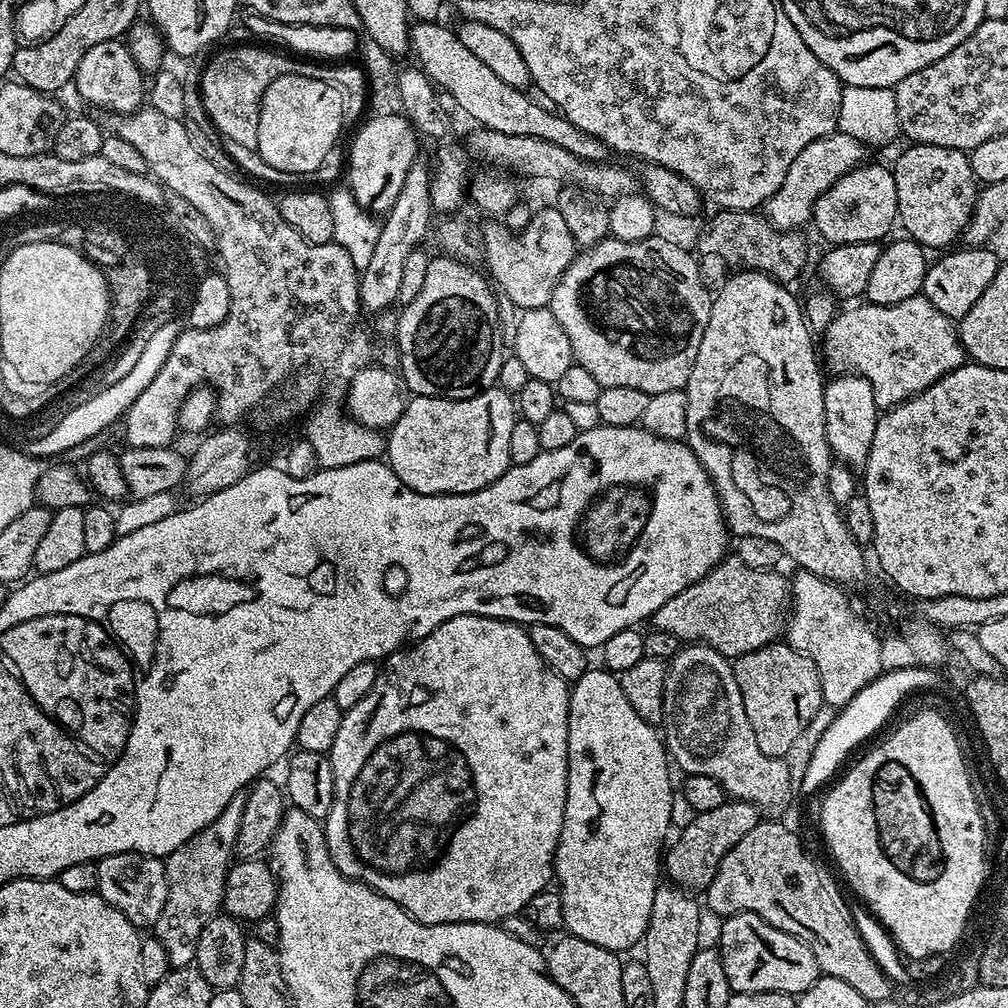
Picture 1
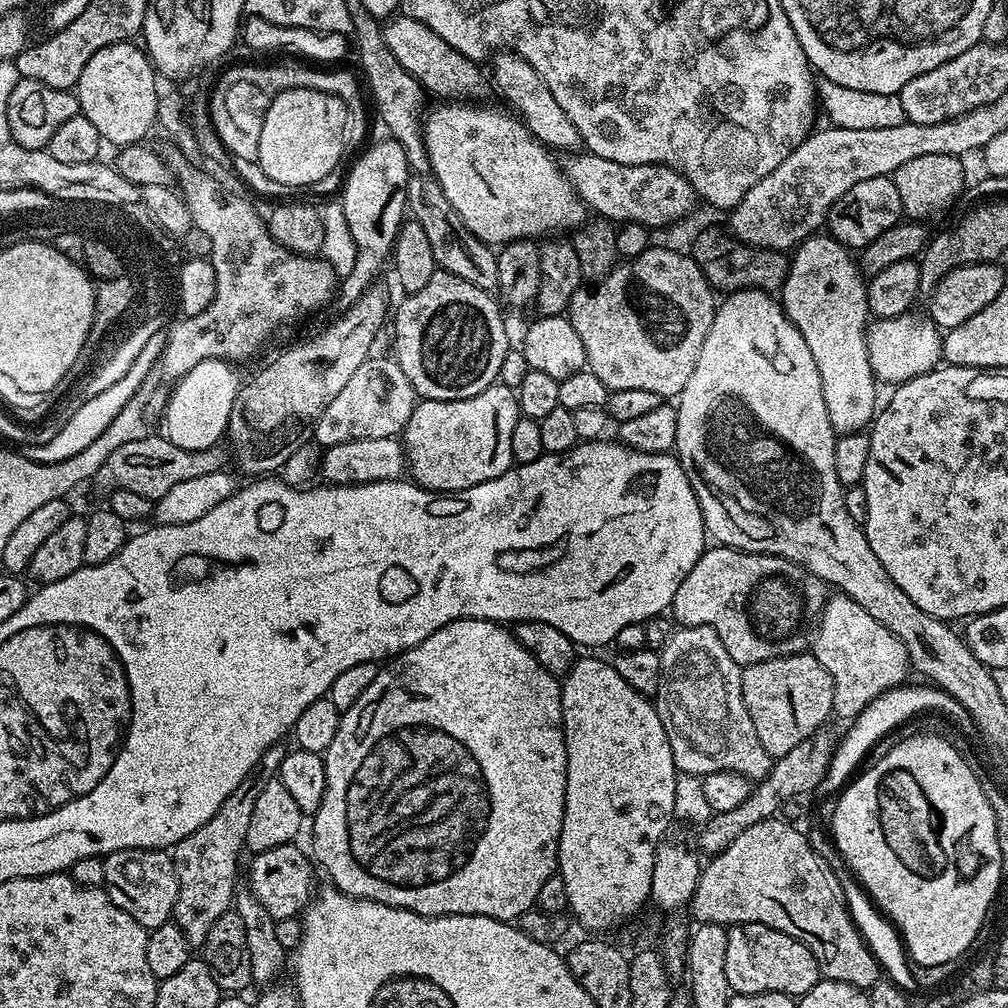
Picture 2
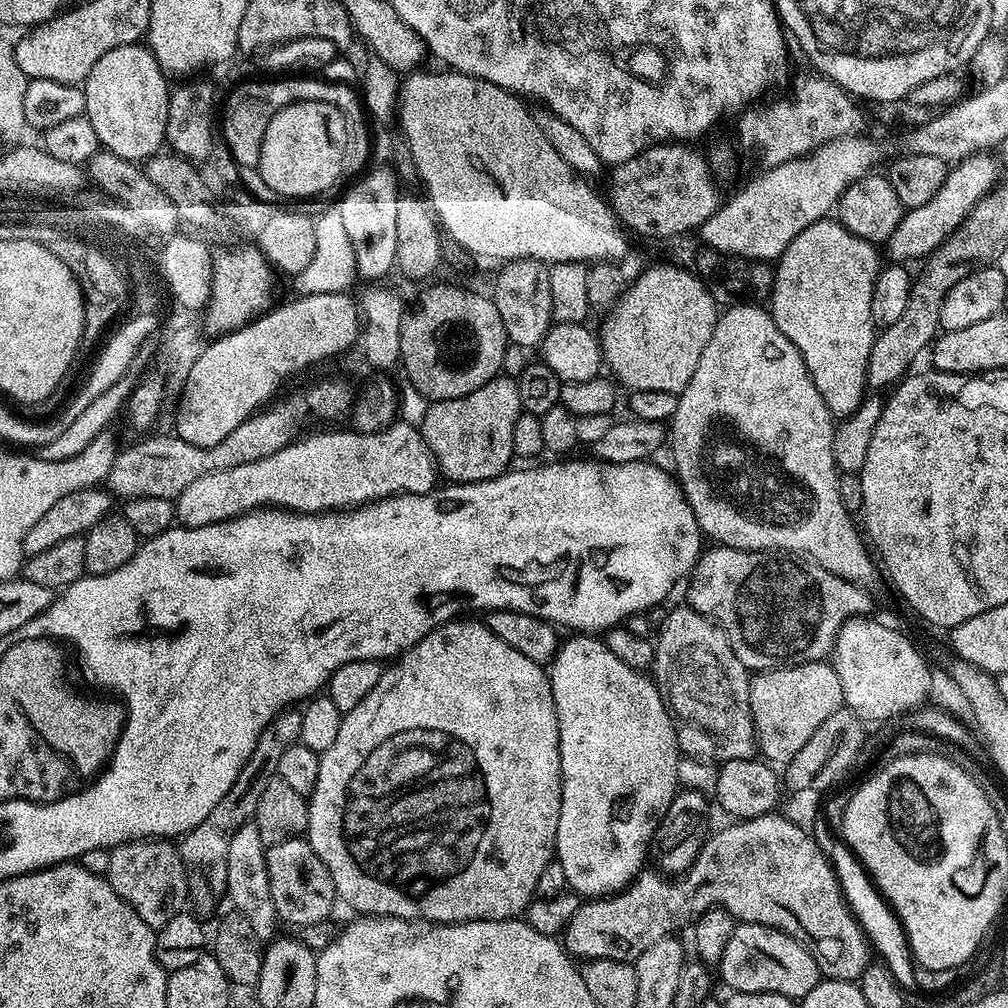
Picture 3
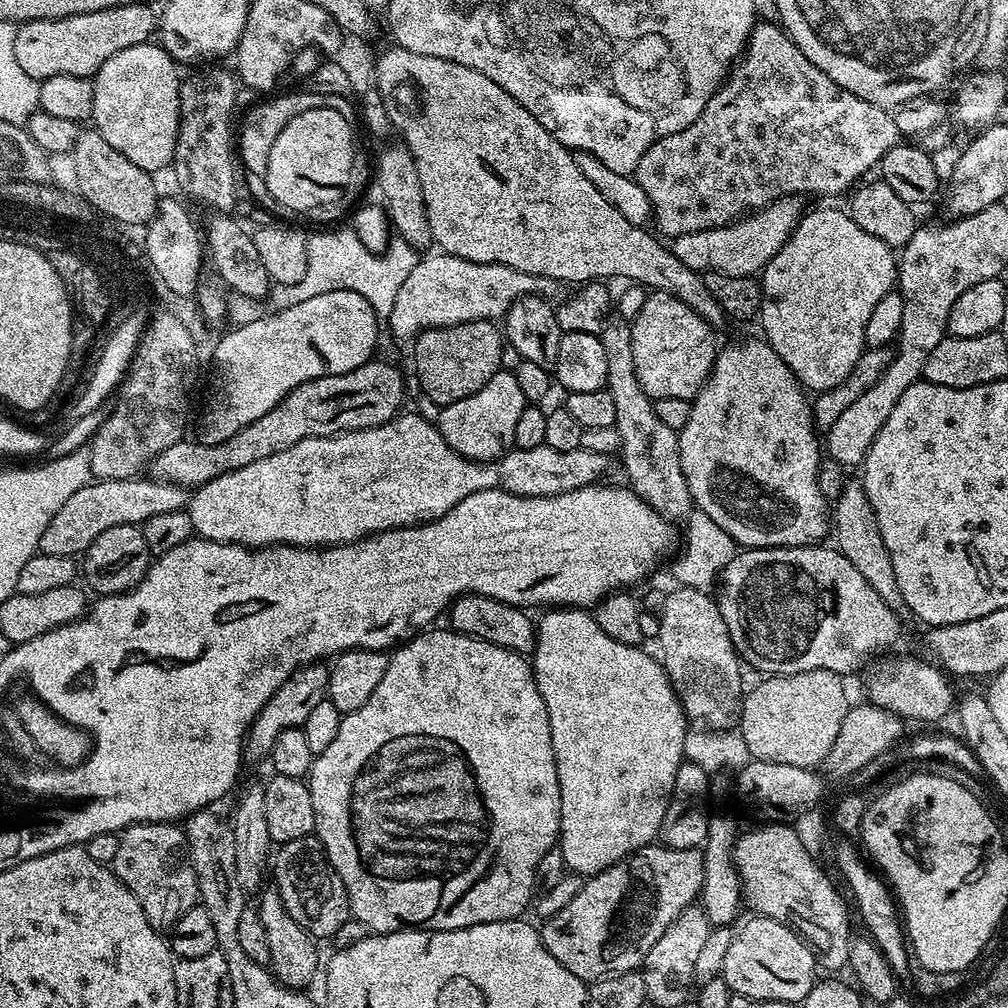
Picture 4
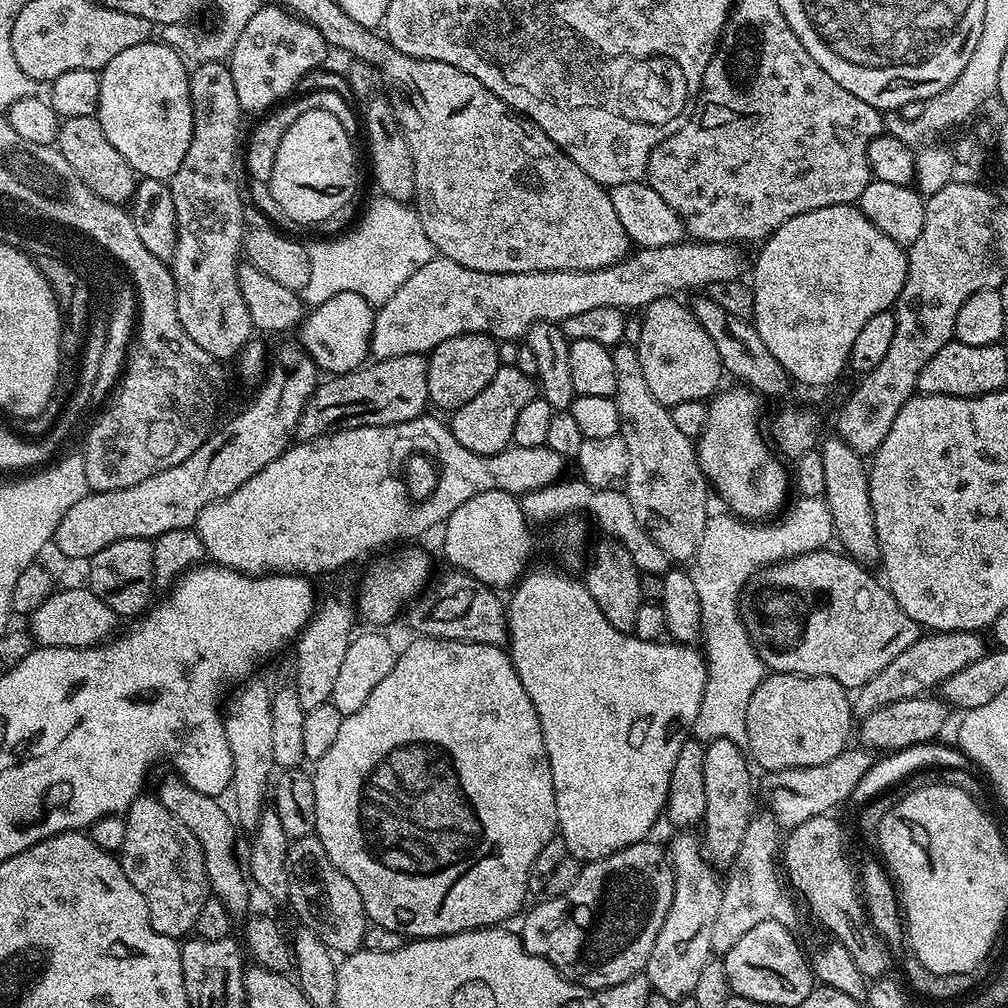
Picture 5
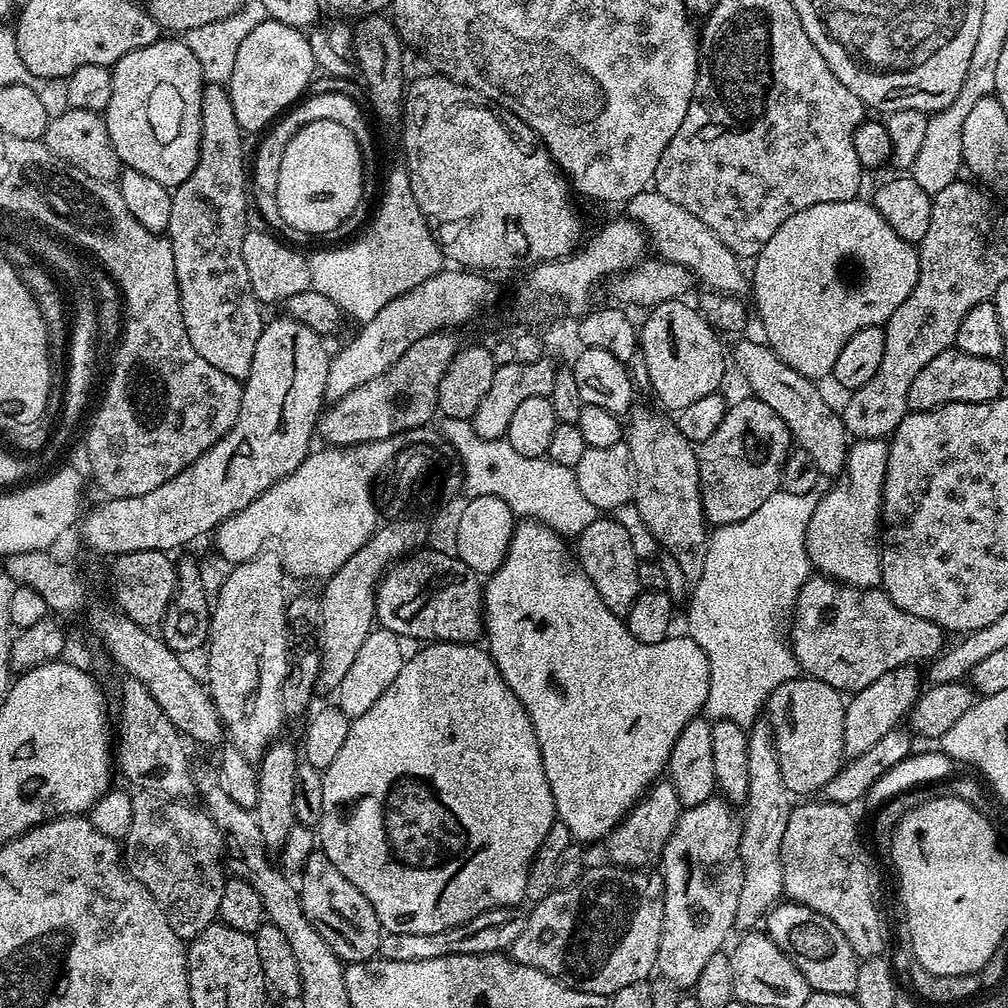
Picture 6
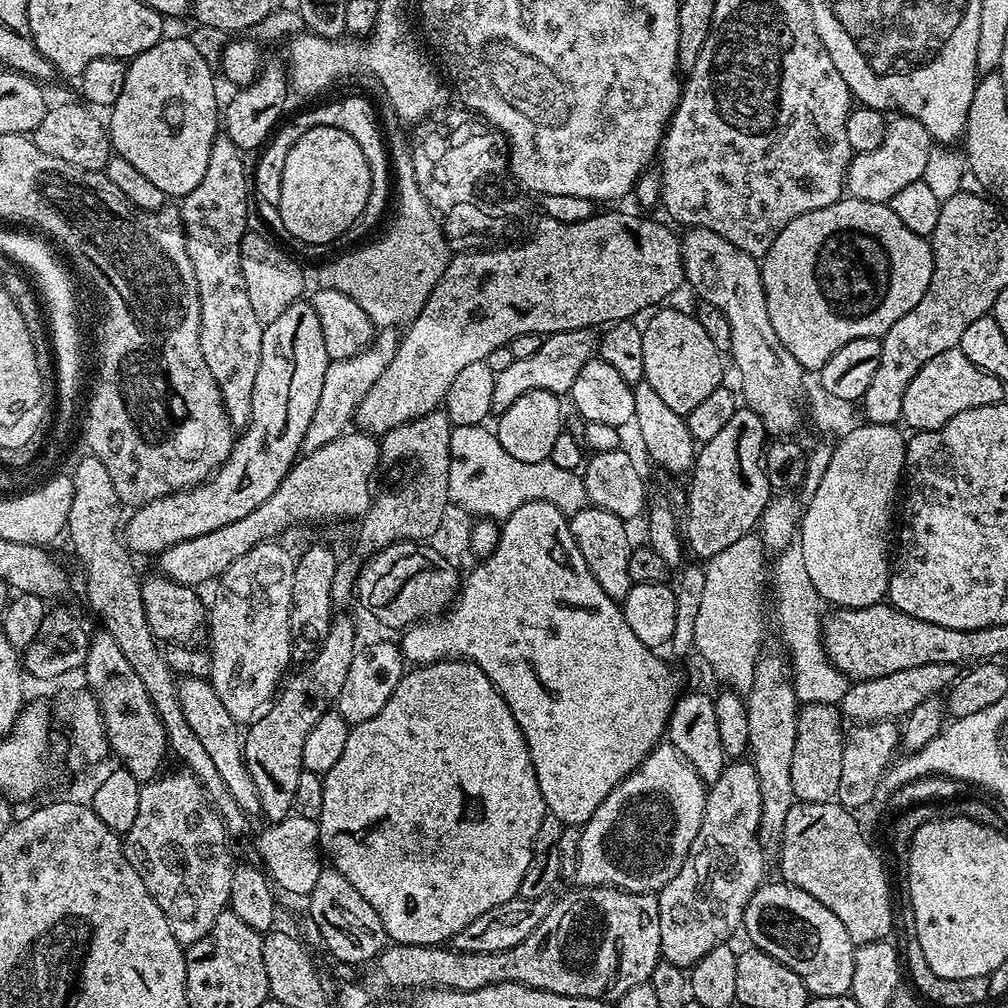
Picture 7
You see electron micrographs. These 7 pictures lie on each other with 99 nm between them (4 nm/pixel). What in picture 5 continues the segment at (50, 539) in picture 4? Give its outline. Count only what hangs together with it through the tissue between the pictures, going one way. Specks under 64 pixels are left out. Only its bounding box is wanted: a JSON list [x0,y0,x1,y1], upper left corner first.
[54,343,317,562]

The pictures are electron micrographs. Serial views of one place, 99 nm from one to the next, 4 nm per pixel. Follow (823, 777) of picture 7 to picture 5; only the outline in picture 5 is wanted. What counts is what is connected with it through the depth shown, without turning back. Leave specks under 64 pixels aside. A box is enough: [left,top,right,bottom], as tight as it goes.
[746,675,854,773]

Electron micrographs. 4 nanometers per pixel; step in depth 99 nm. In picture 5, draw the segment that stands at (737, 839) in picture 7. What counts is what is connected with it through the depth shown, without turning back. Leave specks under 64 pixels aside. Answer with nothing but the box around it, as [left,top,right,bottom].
[646,834,724,1002]

